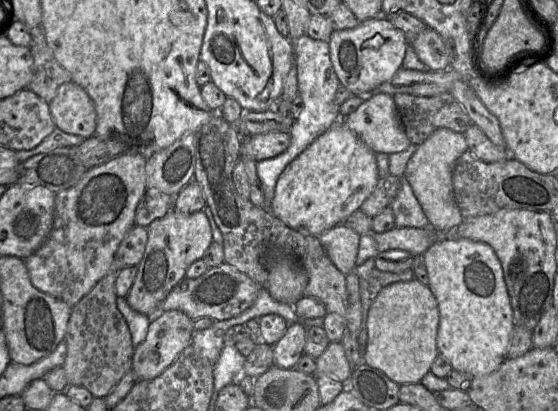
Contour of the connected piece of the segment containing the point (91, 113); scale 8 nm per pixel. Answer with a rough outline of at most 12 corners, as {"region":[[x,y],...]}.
{"region":[[73,81],[57,89],[49,103],[56,128],[89,138],[96,110]]}

